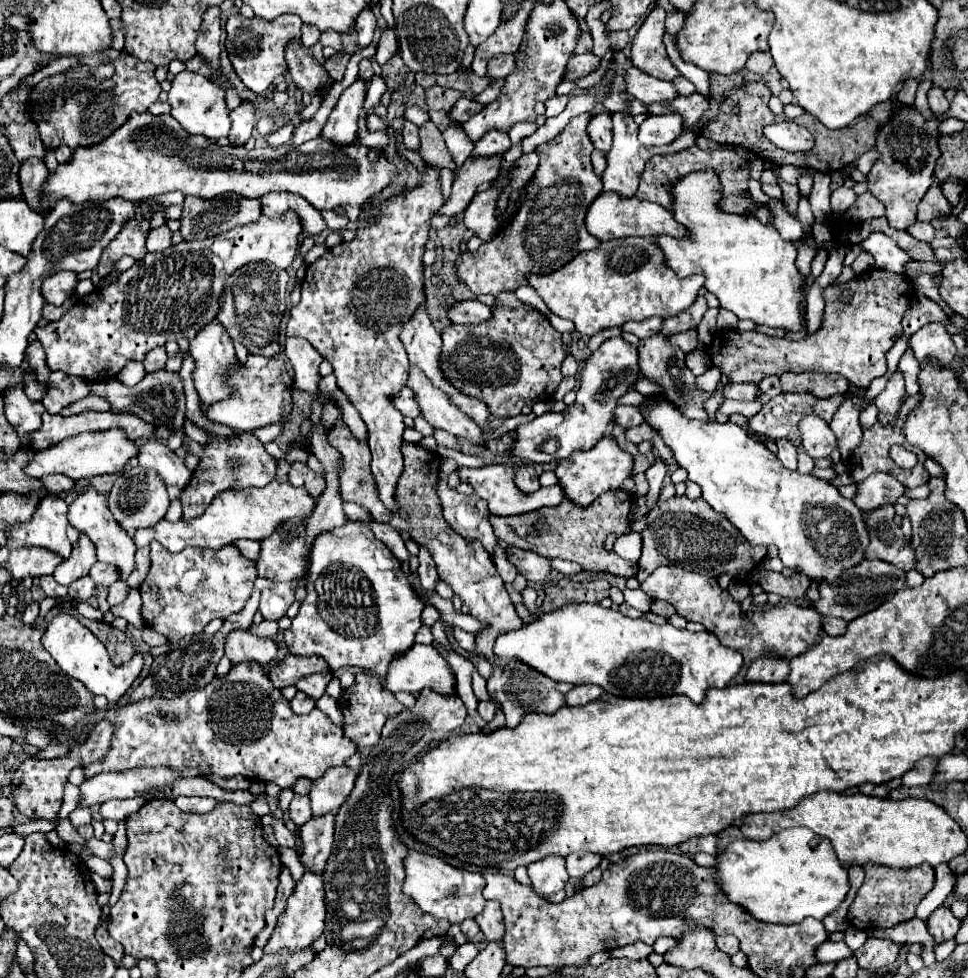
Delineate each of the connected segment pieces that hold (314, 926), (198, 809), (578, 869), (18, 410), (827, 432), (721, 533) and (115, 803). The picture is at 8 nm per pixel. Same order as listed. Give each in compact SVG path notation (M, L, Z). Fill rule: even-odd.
M304 873L300 883L296 885L296 891L288 899L288 905L284 913L278 917L276 929L264 947L264 953L280 953L284 949L288 951L304 951L310 949L312 943L324 933L324 919L326 919L326 907L324 907L324 885L322 885L322 873Z
M178 797L174 803L184 813L198 813L198 815L202 815L202 813L210 813L218 801L212 799L212 797Z
M572 853L566 859L566 867L568 867L570 877L582 879L586 873L590 873L594 867L598 867L600 861L602 861L602 857L596 857L596 853Z
M16 385L16 389L6 389L2 393L4 409L10 425L16 429L18 437L24 439L26 435L34 433L42 425L42 413L46 411L40 401L28 399L24 393L24 385Z
M816 415L802 417L802 421L798 423L798 429L802 433L802 447L812 459L828 457L838 447L836 435L832 435L830 425L824 423L822 417L816 417Z
M686 495L682 497L672 497L668 501L658 501L654 509L648 511L646 515L646 529L642 531L642 557L638 565L638 581L644 581L658 565L682 565L684 569L692 571L698 569L700 573L704 571L714 571L714 577L720 577L724 573L732 573L732 577L744 577L746 571L754 569L754 565L760 565L762 559L766 557L766 547L752 547L744 537L740 537L740 531L722 515L716 513L706 501L696 499L690 501Z
M112 799L112 801L106 801L106 803L102 803L102 817L122 821L128 815L136 813L144 803L146 803L144 799Z

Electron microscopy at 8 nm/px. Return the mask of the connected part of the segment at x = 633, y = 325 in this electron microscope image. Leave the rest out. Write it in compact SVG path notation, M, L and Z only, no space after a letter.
M650 317L650 319L644 319L644 321L630 321L622 327L622 331L628 331L628 333L634 333L638 339L646 339L646 337L652 337L656 333L660 333L660 325L664 323L662 317Z

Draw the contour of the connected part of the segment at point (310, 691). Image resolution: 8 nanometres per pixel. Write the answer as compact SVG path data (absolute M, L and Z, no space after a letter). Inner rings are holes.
M326 671L326 673L312 673L312 675L302 677L302 679L296 683L296 687L298 687L298 691L310 695L312 699L320 699L320 697L324 695L326 685L330 683L332 677L334 677L334 675L332 675L330 671Z

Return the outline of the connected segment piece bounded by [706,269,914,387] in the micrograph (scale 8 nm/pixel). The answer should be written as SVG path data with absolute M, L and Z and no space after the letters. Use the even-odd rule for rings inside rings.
M872 269L866 271L862 275L856 275L852 281L844 283L838 287L838 283L828 285L824 289L824 317L822 317L822 325L816 333L806 335L804 339L798 341L790 341L790 339L780 339L780 337L770 337L770 335L762 335L756 331L736 331L736 329L718 329L712 333L712 343L706 347L712 365L718 367L732 383L760 383L764 377L768 375L782 375L786 371L790 373L838 373L842 377L846 377L852 385L856 387L868 387L872 383L872 379L882 377L886 373L886 351L892 347L892 337L902 329L902 317L906 313L906 309L910 307L910 299L914 295L912 289L912 281L904 275L896 275L896 273L888 273L884 269ZM850 289L854 293L852 305L842 305L838 301L840 291Z

